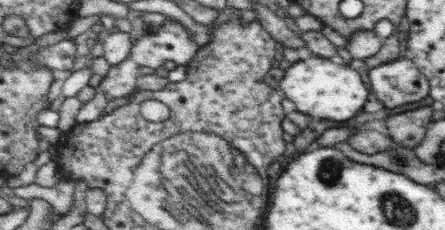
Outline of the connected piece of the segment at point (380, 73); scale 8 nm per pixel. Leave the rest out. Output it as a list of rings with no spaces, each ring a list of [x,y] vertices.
[[[407,58],[370,68],[372,91],[388,108],[424,99],[429,95],[428,78]]]

